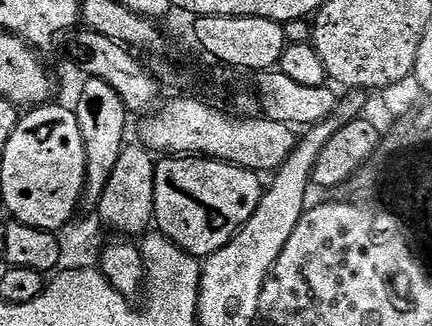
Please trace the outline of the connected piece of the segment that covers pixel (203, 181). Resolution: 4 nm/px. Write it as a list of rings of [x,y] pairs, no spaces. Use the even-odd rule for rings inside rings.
[[[167,156],[155,163],[155,183],[153,184],[153,204],[155,205],[154,225],[158,233],[180,246],[194,258],[206,260],[210,254],[216,254],[257,212],[257,204],[265,189],[259,183],[260,175],[228,162],[218,162],[215,158],[202,156]]]

